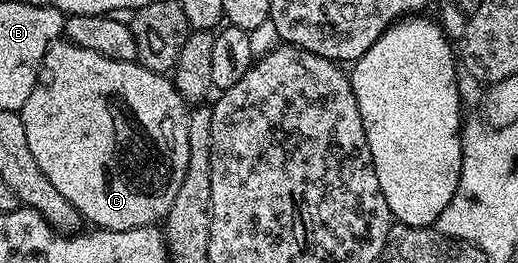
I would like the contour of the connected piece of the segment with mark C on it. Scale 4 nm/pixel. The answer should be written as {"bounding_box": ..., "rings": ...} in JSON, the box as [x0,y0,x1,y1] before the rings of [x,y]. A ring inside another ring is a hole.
{"bounding_box":[21,41,189,231],"rings":[[[56,41],[49,45],[45,57],[39,66],[39,76],[33,85],[33,93],[29,93],[29,101],[21,109],[25,125],[25,141],[29,141],[29,153],[33,153],[33,161],[37,161],[37,169],[49,177],[49,185],[78,209],[80,216],[87,219],[96,228],[105,231],[128,231],[134,227],[149,227],[158,224],[166,216],[169,205],[173,205],[173,197],[177,197],[177,189],[181,189],[181,181],[185,181],[185,169],[189,165],[189,129],[187,116],[189,107],[177,93],[175,84],[166,74],[145,69],[138,61],[126,63],[120,59],[110,59],[101,53],[93,53],[93,49],[85,49],[76,43]]]}

